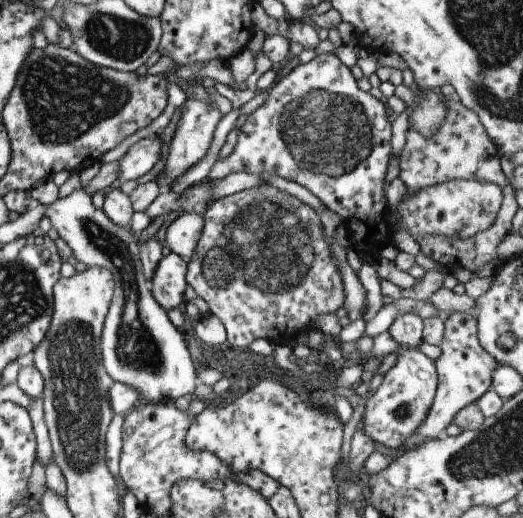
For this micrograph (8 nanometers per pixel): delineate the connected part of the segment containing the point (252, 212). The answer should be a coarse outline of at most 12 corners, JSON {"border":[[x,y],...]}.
{"border":[[269,184],[208,207],[186,278],[248,351],[342,307],[320,216]]}

